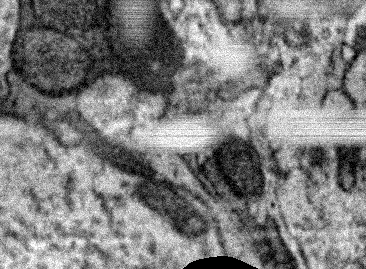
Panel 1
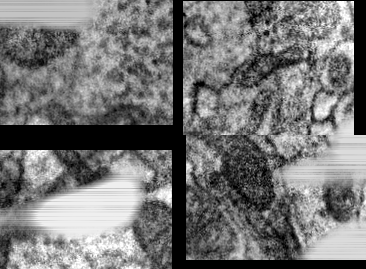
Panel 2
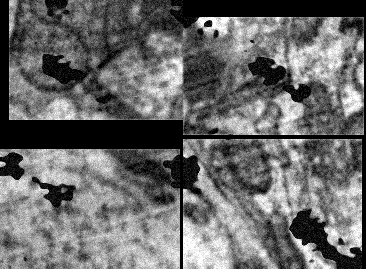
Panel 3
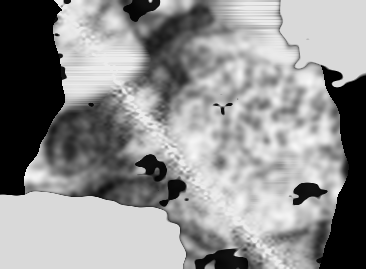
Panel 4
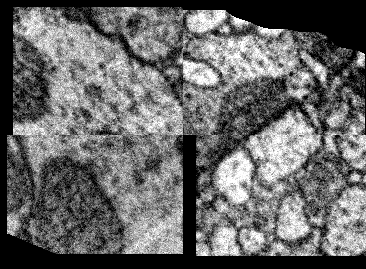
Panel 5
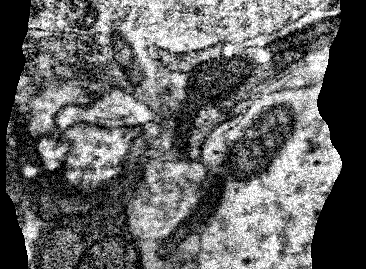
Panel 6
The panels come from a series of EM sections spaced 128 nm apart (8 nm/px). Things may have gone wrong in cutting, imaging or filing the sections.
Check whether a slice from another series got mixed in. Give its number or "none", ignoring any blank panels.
5

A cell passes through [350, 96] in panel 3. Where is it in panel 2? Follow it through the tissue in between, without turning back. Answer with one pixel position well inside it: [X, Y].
[323, 134]

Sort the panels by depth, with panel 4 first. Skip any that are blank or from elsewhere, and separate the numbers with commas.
4, 2, 6, 1, 3

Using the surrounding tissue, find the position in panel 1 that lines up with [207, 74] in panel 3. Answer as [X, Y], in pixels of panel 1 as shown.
[197, 69]

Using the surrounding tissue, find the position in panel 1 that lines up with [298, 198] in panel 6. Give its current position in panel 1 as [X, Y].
[120, 250]

